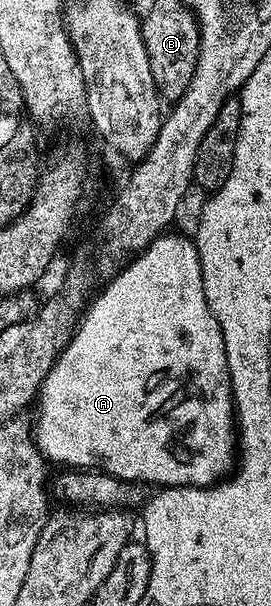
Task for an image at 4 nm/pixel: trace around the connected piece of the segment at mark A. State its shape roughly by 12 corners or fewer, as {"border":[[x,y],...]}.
{"border":[[193,238],[89,300],[38,388],[51,464],[159,488],[235,466]]}

